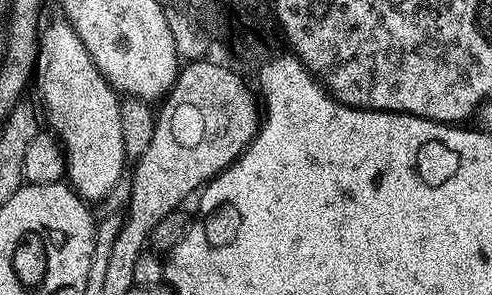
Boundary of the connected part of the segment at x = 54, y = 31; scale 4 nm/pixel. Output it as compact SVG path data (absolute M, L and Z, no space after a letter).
M66 19L59 20L52 21L49 25L47 22L40 31L34 70L36 97L40 100L39 108L42 110L43 120L44 117L48 120L47 128L62 146L67 184L85 201L95 203L102 200L119 183L120 176L124 173L126 154L122 139L121 98L112 84L104 78L102 71L98 71L94 59L90 59L90 51L86 51L86 43L78 39L74 27Z

